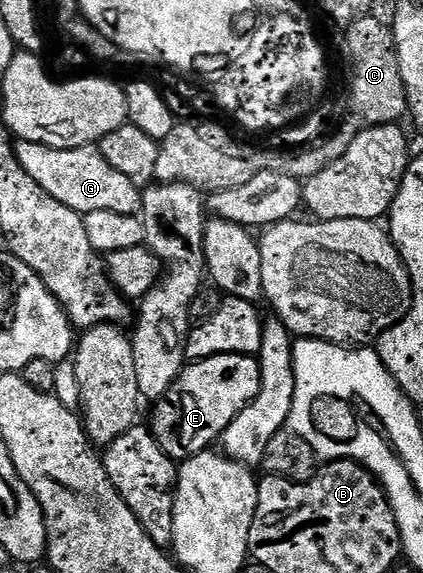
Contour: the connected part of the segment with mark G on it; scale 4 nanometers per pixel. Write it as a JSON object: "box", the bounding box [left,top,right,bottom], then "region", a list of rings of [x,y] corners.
{"box":[16,141,142,217],"region":[[[18,141],[16,145],[18,161],[64,207],[72,207],[72,211],[88,214],[92,211],[116,211],[125,217],[133,217],[142,207],[142,189],[128,179],[128,175],[120,175],[108,159],[99,153],[97,148],[85,149],[53,149],[40,143]]]}

